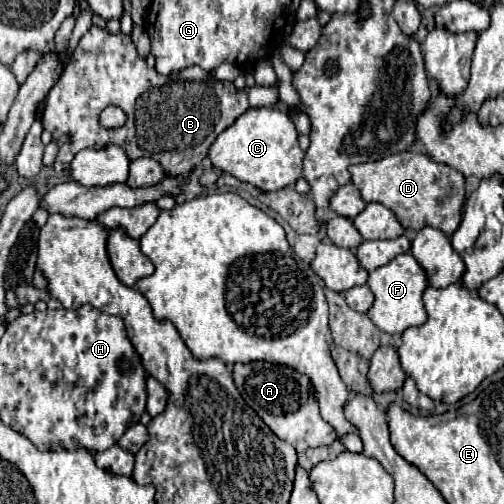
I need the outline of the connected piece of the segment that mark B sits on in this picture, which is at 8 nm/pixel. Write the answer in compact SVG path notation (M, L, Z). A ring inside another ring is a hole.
M92 26L78 42L74 58L44 100L44 130L48 130L54 140L66 132L72 136L72 142L60 146L54 170L68 170L74 156L84 148L118 144L132 160L148 156L158 160L166 174L182 176L188 174L198 160L202 162L216 136L250 108L248 88L236 90L232 82L220 82L214 74L200 70L200 66L190 66L182 70L182 74L174 74L172 92L150 92L162 86L168 88L168 84L168 76L160 76L154 68L148 68L130 36ZM106 106L120 106L126 112L128 120L122 128L106 130L98 124L98 114Z

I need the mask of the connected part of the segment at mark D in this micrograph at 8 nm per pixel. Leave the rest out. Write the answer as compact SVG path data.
M406 150L406 152L392 154L392 156L386 156L382 160L376 160L376 162L354 164L354 166L350 166L350 174L352 174L352 182L360 190L364 202L380 202L380 204L384 204L386 208L390 208L398 216L398 220L402 222L404 228L422 230L424 226L432 226L432 228L438 228L444 234L452 236L456 232L456 228L460 226L462 208L464 208L464 200L466 200L464 176L458 170L454 170L454 168L450 168L446 164L432 162L422 152Z

